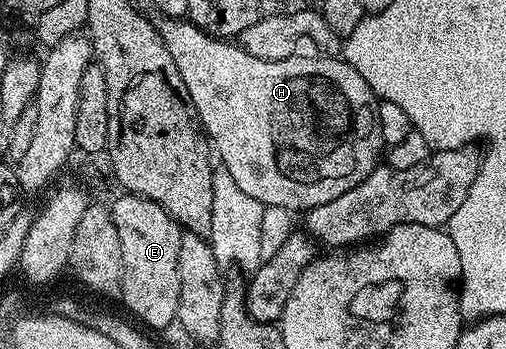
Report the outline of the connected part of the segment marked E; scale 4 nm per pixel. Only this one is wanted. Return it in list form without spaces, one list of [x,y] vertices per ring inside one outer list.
[[[128,192],[120,196],[122,198],[111,202],[123,256],[119,298],[125,301],[130,310],[128,313],[142,327],[150,331],[161,330],[164,326],[174,325],[179,308],[179,244],[183,226],[155,200]]]

